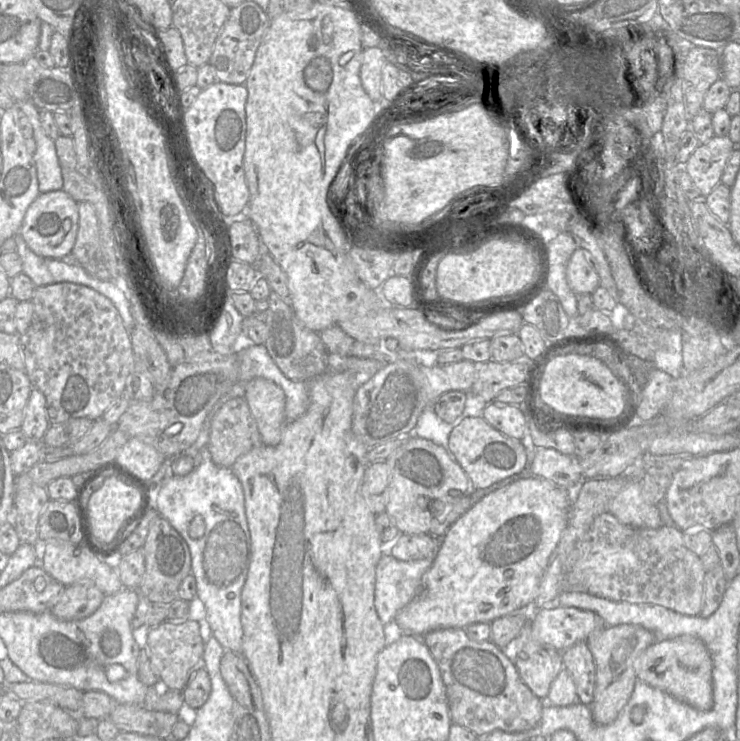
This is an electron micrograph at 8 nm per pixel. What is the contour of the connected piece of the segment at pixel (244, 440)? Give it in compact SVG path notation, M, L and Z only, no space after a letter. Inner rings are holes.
M235 397L225 402L211 423L207 446L212 461L231 468L240 456L261 445L262 438L246 399Z

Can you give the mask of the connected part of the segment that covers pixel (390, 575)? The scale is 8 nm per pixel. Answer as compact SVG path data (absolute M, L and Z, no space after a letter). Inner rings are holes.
M386 547L386 551L382 554L381 558L379 559L377 565L376 565L376 569L375 569L375 589L374 589L374 606L375 606L375 610L378 614L378 617L380 619L380 621L384 624L384 625L388 625L388 624L394 624L394 620L395 617L397 615L397 613L404 607L406 606L409 602L412 601L412 599L417 595L417 593L420 590L421 587L421 583L422 583L422 577L424 575L424 573L429 569L429 567L431 566L433 559L435 557L435 555L423 558L423 559L419 559L419 560L411 560L411 561L401 561L401 560L397 560L396 558L394 558L388 551L387 551Z

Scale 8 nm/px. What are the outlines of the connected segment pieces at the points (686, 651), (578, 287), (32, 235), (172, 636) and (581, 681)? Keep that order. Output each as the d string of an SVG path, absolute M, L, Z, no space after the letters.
M692 636L656 640L635 661L638 680L701 711L710 710L713 706L712 667L712 659L705 644Z
M577 247L566 267L566 281L576 294L592 294L599 286L599 277L589 261L589 253Z
M62 190L40 193L28 207L19 233L28 247L43 258L62 259L74 247L79 224L78 202Z
M187 620L180 625L164 621L150 628L147 633L147 650L150 661L160 680L171 691L183 691L189 680L193 678L194 671L203 668L204 646L199 623L194 620Z
M579 642L561 652L563 668L571 675L578 701L590 706L596 681L595 663L586 642Z

